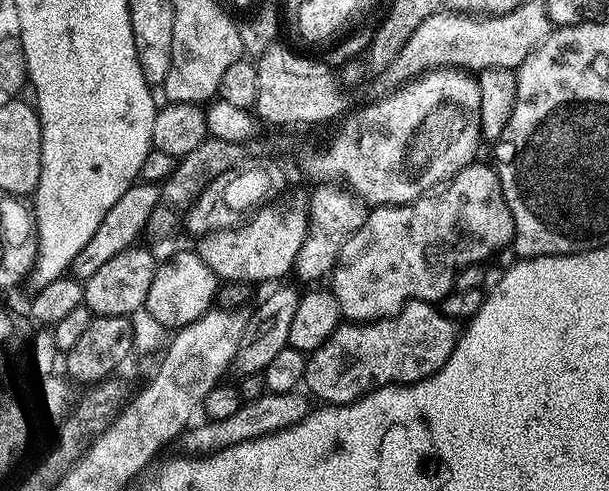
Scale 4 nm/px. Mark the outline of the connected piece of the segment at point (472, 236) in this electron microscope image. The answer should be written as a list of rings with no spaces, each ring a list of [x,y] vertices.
[[[473,162],[439,190],[425,194],[410,204],[376,206],[368,213],[361,229],[341,248],[330,273],[330,291],[338,298],[340,315],[348,322],[367,322],[395,314],[410,300],[439,302],[457,287],[456,275],[463,268],[495,254],[512,243],[514,218],[502,194],[500,179],[491,163]]]

